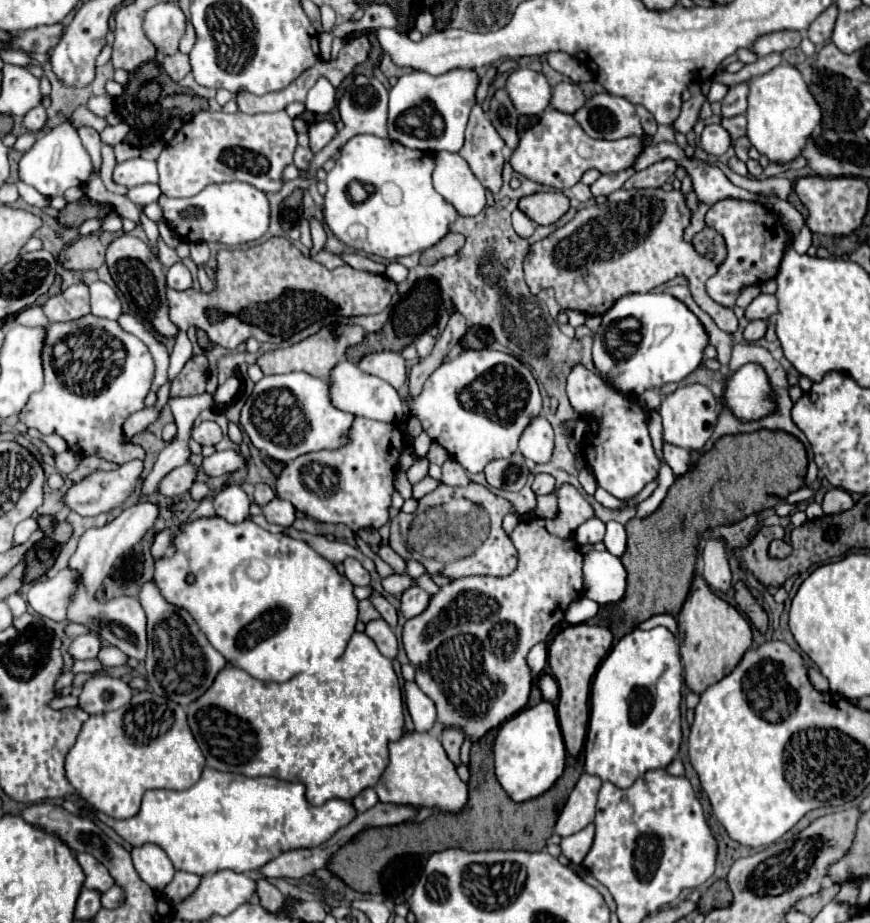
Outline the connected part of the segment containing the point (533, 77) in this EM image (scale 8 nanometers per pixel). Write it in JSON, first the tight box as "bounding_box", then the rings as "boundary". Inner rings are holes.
{"bounding_box":[506,69,552,115],"boundary":[[[516,69],[506,79],[506,91],[522,115],[540,115],[552,101],[552,87],[542,73]]]}

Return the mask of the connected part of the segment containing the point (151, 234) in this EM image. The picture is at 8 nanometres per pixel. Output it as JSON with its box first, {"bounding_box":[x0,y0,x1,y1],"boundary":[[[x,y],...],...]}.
{"bounding_box":[140,207,158,253],"boundary":[[[140,207],[140,223],[142,223],[142,229],[144,229],[144,233],[148,235],[148,239],[150,239],[150,243],[152,243],[152,249],[154,249],[154,253],[156,253],[156,239],[158,239],[158,225],[154,223],[154,221],[150,221],[146,215],[144,215],[144,209]]]}

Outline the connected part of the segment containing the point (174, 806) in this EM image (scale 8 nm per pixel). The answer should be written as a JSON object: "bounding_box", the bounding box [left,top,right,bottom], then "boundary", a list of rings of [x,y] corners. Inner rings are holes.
{"bounding_box":[98,767,356,877],"boundary":[[[206,767],[200,781],[186,791],[168,791],[168,789],[146,791],[138,815],[130,819],[120,821],[104,813],[98,813],[100,821],[112,827],[132,847],[154,843],[166,851],[166,855],[170,857],[176,869],[188,871],[200,877],[222,869],[232,869],[238,873],[254,871],[264,867],[268,861],[272,861],[276,855],[284,851],[298,849],[298,847],[316,847],[318,843],[324,843],[326,839],[330,839],[334,831],[350,823],[354,815],[356,811],[352,803],[342,799],[330,799],[320,807],[310,805],[304,797],[302,783],[288,783],[276,777],[246,777],[246,775],[222,773],[212,767]]]}

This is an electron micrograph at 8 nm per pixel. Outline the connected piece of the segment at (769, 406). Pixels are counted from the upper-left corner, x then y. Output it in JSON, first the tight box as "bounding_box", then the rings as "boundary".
{"bounding_box":[722,363,778,423],"boundary":[[[758,363],[742,365],[724,381],[722,403],[742,423],[760,421],[778,409],[768,375]]]}

